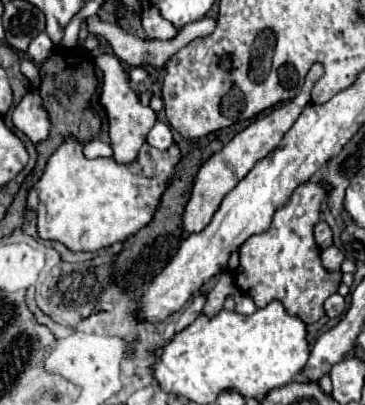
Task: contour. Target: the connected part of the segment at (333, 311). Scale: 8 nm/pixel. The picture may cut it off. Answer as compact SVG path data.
M332 294L332 296L324 302L324 310L326 310L326 316L328 316L328 318L342 316L342 314L344 314L344 308L346 308L346 300L344 300L340 294Z

